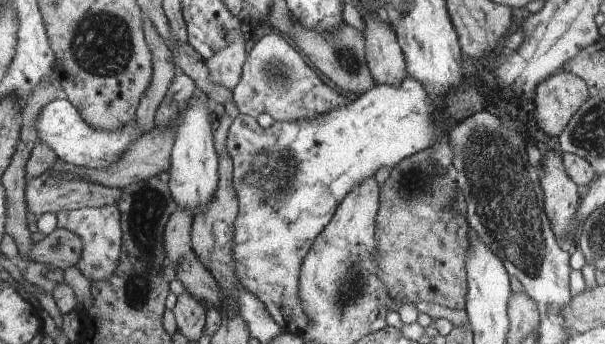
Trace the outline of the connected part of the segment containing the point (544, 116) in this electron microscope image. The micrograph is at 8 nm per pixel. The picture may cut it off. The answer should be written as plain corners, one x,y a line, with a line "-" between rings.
563,69
541,81
533,98
533,116
539,129
555,140
577,109
588,99
586,88
581,77

